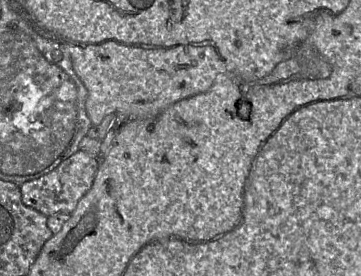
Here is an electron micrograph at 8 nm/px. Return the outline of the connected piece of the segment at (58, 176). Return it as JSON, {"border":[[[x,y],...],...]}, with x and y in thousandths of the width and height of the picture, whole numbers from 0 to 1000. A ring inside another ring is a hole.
{"border":[[[227,543],[213,547],[175,580],[152,612],[116,641],[72,656],[55,678],[61,728],[69,743],[141,783],[163,768],[197,775],[213,750],[222,721],[252,681],[274,601],[274,576],[252,569]]]}

